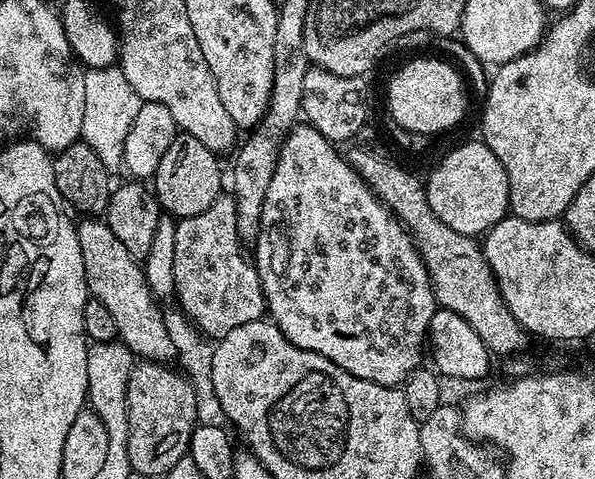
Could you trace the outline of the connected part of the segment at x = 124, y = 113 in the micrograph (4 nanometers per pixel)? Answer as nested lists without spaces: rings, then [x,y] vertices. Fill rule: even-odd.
[[[116,65],[108,68],[86,69],[84,77],[84,118],[81,124],[81,140],[92,147],[106,170],[116,173],[123,168],[124,142],[128,129],[140,111],[142,100],[136,95],[122,69]]]

